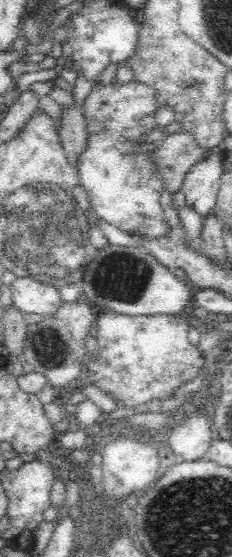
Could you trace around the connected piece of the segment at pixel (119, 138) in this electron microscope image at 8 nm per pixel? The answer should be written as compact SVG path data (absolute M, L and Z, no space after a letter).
M129 82L125 86L113 88L112 83L107 86L93 86L93 91L89 94L85 102L85 122L89 131L89 146L79 158L79 183L86 192L87 200L90 202L94 219L101 219L105 224L117 226L121 232L140 238L140 240L161 240L169 238L173 225L169 223L165 209L160 198L163 196L161 183L152 175L152 166L146 160L146 154L133 152L133 148L138 145L131 143L129 139L139 140L154 127L154 113L157 107L153 105L152 92L142 84Z

